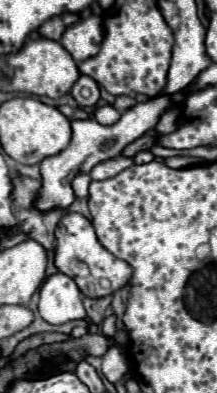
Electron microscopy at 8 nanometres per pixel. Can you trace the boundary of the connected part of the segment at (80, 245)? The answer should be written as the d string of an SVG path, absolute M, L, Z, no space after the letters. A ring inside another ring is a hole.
M69 212L69 214L65 214L65 216L61 218L61 222L59 222L57 228L55 228L55 258L53 258L53 262L55 262L55 266L57 266L57 270L59 270L61 274L67 274L67 276L75 278L73 270L69 268L69 264L71 264L73 260L87 262L87 266L89 266L89 276L87 276L87 278L77 278L77 282L79 282L81 290L85 292L85 296L91 296L91 298L109 296L109 294L117 292L121 286L125 286L125 284L129 282L129 278L131 278L131 268L129 268L129 264L123 262L123 260L119 260L119 258L115 258L111 252L107 252L107 250L101 246L101 242L99 242L97 236L95 236L93 224L91 224L85 216ZM101 280L107 280L107 282L109 282L109 288L107 288L107 290L101 286Z

